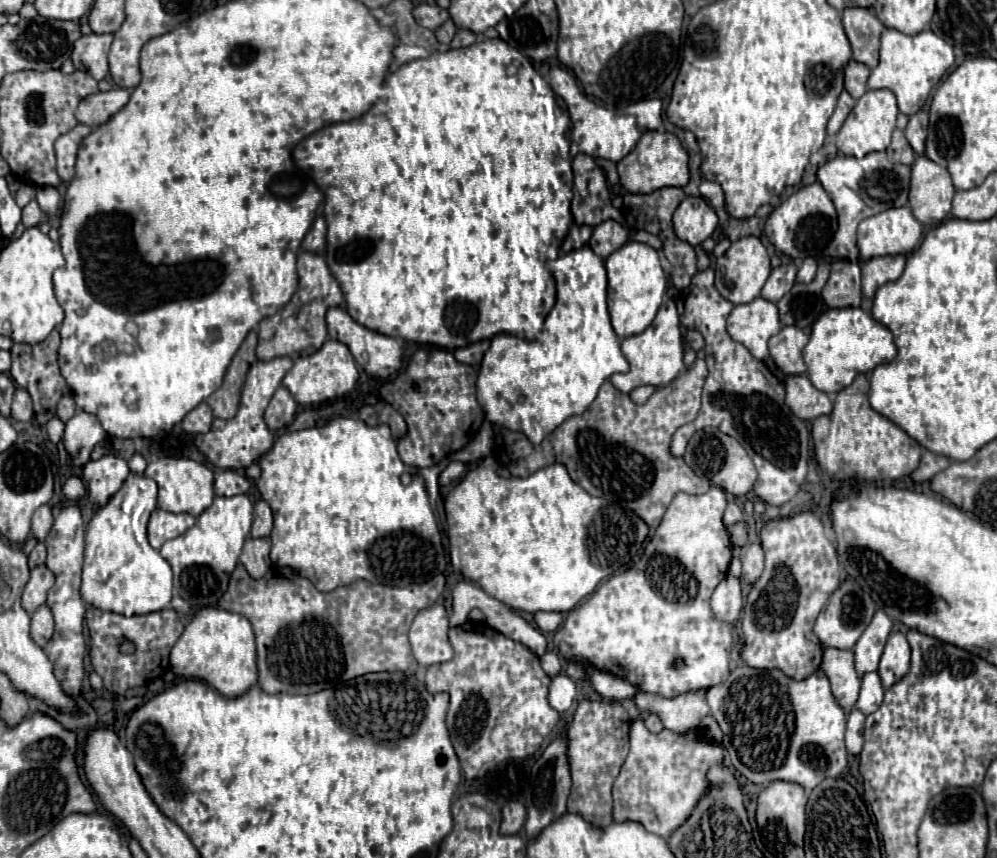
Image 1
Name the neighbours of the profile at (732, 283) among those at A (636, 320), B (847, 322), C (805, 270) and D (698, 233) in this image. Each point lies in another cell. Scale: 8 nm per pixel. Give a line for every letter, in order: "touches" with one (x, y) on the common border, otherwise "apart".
A: apart
B: apart
C: apart
D: apart

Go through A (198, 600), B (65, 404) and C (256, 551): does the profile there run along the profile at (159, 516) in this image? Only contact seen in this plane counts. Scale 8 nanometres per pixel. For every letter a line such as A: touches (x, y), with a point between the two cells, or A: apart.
A: touches (179, 534)
B: apart
C: apart

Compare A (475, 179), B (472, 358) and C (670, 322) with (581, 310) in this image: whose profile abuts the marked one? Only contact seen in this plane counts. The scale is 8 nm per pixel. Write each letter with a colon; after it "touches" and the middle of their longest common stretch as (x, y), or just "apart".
A: touches (555, 296)
B: touches (484, 354)
C: touches (624, 358)

